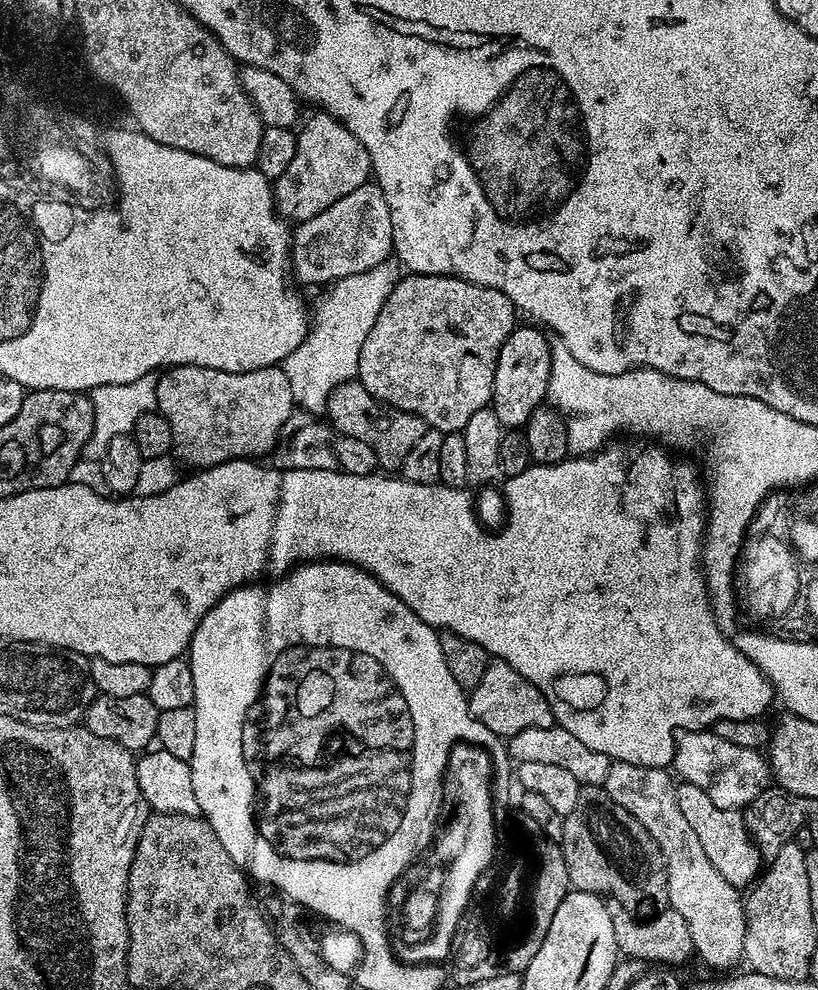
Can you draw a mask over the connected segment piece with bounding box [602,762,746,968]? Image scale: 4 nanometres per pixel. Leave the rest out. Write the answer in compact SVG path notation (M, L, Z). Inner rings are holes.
M613 762L602 785L604 792L610 794L622 810L638 818L650 838L658 842L668 871L668 902L671 911L686 918L695 955L701 956L712 968L732 968L741 963L744 954L744 900L741 893L714 870L714 862L706 858L694 826L686 822L678 806L676 786L677 781L665 769L634 766L630 762Z

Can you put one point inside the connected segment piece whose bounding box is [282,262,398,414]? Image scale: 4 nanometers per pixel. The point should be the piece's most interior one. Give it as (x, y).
(328, 358)

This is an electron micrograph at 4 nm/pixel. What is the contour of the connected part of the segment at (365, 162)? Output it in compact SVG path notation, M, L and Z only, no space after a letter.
M317 111L304 124L304 129L296 132L296 149L290 166L274 181L276 211L288 222L309 220L326 206L334 206L338 198L346 198L358 190L358 186L369 183L372 176L370 154L342 122L326 112Z

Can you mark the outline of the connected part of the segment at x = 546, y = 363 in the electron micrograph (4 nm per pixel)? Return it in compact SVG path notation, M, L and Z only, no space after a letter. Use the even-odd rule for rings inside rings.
M536 326L512 329L510 338L498 354L498 366L494 370L494 390L492 391L491 409L498 414L501 429L520 430L534 414L534 410L545 403L550 382L550 348L540 337L541 329Z

